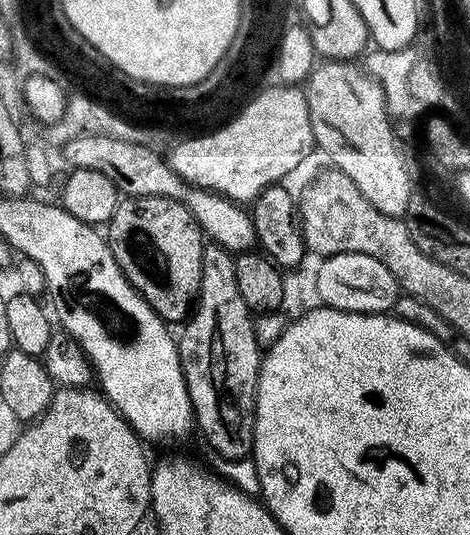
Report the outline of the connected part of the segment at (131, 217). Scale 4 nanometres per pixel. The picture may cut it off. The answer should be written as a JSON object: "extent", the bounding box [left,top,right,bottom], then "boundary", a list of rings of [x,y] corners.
{"extent":[107,196,206,322],"boundary":[[[127,196],[107,223],[107,243],[131,286],[166,322],[184,321],[199,294],[206,241],[185,204],[162,196]]]}

